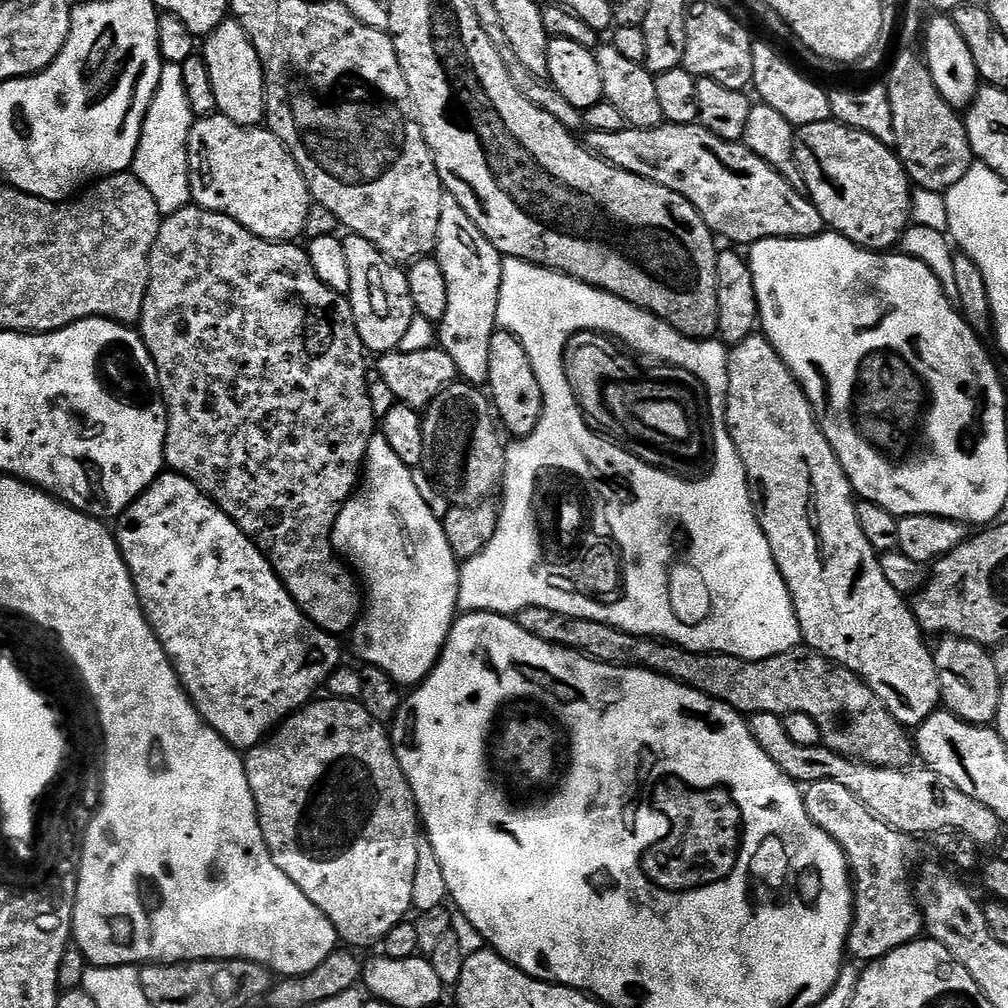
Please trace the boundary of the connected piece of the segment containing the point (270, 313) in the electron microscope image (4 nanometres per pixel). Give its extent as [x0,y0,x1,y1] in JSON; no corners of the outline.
[138,206,378,638]

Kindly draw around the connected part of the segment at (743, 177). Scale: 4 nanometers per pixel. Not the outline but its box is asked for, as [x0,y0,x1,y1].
[586,122,826,246]

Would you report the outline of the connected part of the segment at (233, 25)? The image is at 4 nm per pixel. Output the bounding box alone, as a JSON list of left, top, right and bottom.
[202,18,266,128]

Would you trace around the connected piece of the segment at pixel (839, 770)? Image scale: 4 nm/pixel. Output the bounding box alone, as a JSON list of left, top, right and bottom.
[751,713,1006,844]

